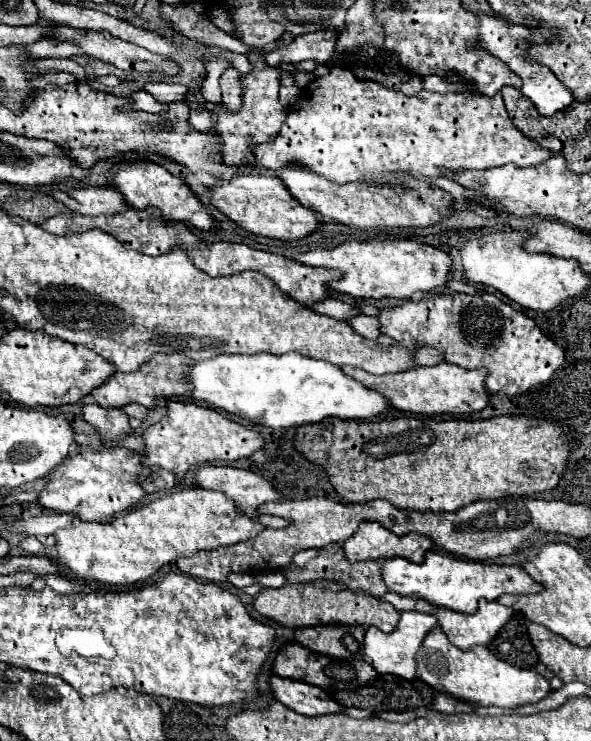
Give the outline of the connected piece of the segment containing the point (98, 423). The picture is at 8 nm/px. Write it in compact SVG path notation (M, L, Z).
M82 404L82 416L106 438L118 438L132 432L128 424L128 414L120 408L102 408L98 404Z

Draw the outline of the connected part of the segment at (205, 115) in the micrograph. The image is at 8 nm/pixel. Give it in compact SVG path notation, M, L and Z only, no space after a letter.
M190 110L190 126L194 130L208 130L212 126L212 114L206 110Z

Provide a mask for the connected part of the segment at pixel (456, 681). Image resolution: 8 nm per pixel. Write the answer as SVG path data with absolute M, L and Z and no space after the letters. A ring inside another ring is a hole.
M440 626L430 630L424 638L424 644L416 654L416 664L418 676L426 684L474 706L512 708L520 704L536 704L552 692L548 680L534 668L516 668L508 662L502 662L486 646L474 646L472 650L464 652L450 644Z

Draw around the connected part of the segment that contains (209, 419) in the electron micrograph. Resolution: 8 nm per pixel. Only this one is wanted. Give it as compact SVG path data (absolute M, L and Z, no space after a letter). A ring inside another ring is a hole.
M170 402L168 414L160 422L144 430L140 438L146 444L142 452L142 466L150 470L154 468L170 470L172 474L176 474L178 480L182 480L186 470L198 468L206 462L216 462L216 460L228 462L228 460L248 458L264 444L262 434L258 434L256 430L250 430L238 422L230 422L212 408L204 408L198 404L182 404L182 402Z

